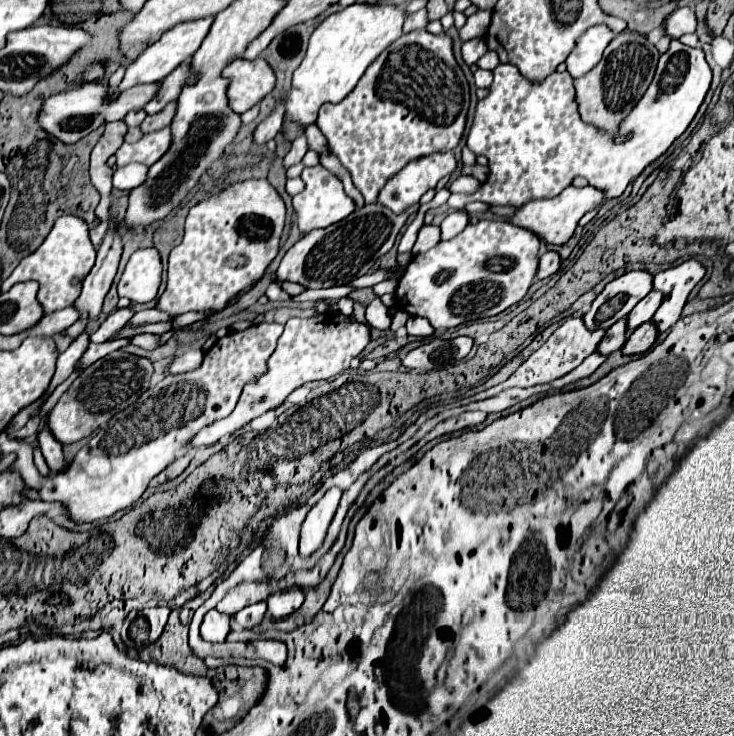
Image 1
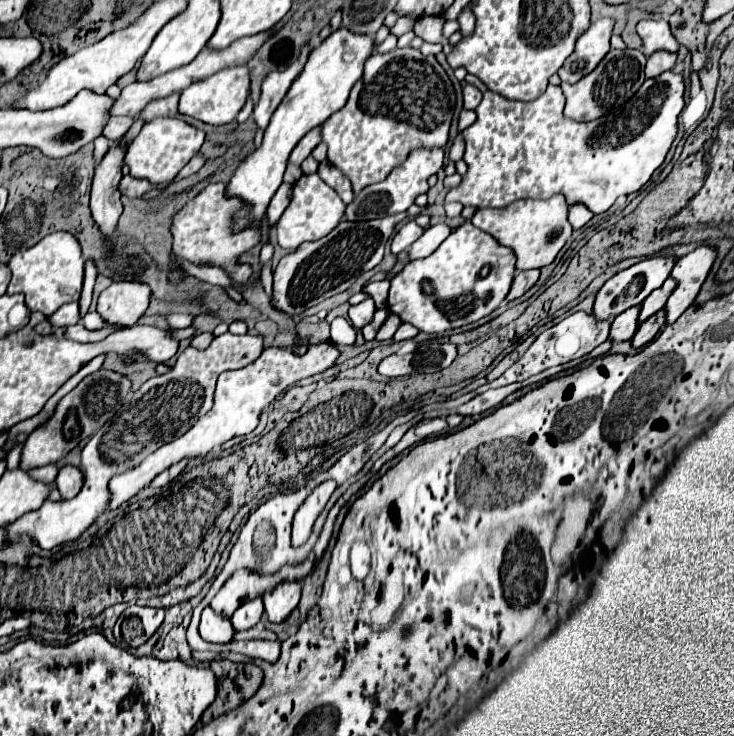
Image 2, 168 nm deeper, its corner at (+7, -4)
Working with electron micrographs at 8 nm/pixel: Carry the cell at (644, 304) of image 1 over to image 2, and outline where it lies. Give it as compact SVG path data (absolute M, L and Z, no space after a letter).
M668 277L660 289L652 291L652 293L644 299L642 311L640 311L640 323L642 323L644 319L652 317L654 313L658 313L658 311L664 307L664 301L668 301L668 297L672 295L672 289L676 289L676 279Z

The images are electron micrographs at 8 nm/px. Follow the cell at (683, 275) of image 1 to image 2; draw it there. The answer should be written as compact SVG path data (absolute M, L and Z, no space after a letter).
M700 245L696 247L692 253L688 253L686 257L678 259L678 263L674 265L670 277L674 277L678 281L678 287L674 289L674 293L670 295L668 303L666 303L666 323L674 323L696 299L702 283L706 281L714 261L716 261L718 251L710 245Z

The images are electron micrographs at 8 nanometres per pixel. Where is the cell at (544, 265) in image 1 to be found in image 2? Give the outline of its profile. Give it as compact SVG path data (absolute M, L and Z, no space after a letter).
M530 269L530 271L516 273L514 275L514 281L512 281L512 289L510 289L506 301L514 301L514 299L522 297L538 281L538 277L540 277L540 271L538 269Z

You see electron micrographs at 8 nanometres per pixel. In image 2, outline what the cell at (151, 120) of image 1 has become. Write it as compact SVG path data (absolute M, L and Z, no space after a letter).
M172 93L172 97L162 97L160 101L150 101L142 109L140 117L144 121L152 121L156 117L176 117L178 115L178 97L180 97L180 93Z

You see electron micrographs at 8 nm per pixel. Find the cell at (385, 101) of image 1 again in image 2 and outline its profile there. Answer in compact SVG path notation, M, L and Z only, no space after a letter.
M412 47L394 49L384 55L372 55L364 65L360 81L356 81L350 91L348 103L322 125L322 139L328 145L328 161L352 181L354 193L360 193L364 187L386 179L386 175L396 165L400 165L412 149L444 147L448 143L454 105L456 95L452 83L436 57L424 57L418 49Z

